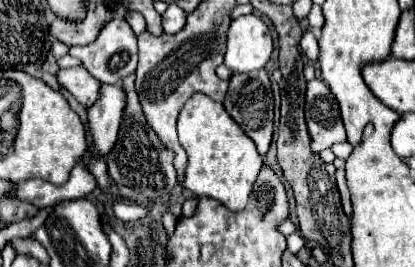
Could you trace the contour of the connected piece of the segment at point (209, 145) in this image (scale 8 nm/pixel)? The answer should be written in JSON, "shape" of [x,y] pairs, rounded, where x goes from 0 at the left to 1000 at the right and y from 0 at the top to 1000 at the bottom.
{"shape":[[[470,352],[436,412],[427,449],[431,532],[446,554],[455,607],[446,637],[446,704],[470,734],[504,734],[528,749],[561,794],[590,779],[595,742],[610,712],[619,652],[629,644],[634,592],[624,584],[614,532],[547,434],[537,390],[504,360]]]}

